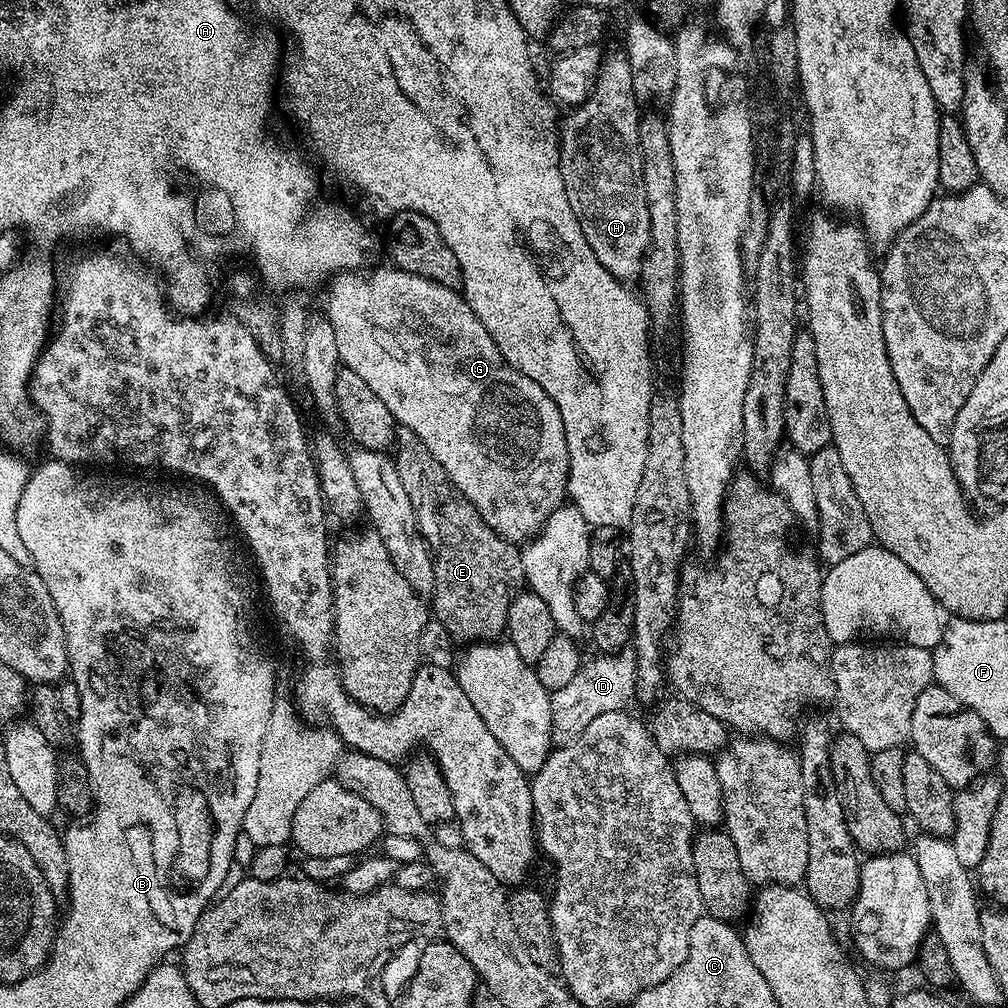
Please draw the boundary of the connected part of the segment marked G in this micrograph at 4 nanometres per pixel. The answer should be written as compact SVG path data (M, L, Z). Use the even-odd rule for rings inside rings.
M395 266L387 267L376 268L369 276L360 276L364 274L356 270L338 272L331 277L330 283L327 285L329 288L326 317L333 326L341 365L354 370L354 374L359 374L368 383L370 390L374 390L374 394L378 394L378 398L382 398L382 402L386 402L386 410L390 410L390 414L396 419L399 427L414 430L414 434L418 434L418 438L422 438L426 450L430 450L430 454L434 454L434 458L438 458L438 462L442 466L442 470L446 470L450 482L454 482L454 486L458 486L458 490L462 490L462 494L475 506L478 514L482 514L482 518L486 522L486 526L490 526L490 530L494 530L503 540L508 540L517 546L531 541L540 535L550 514L554 514L554 510L561 507L568 496L568 447L558 406L548 397L546 390L542 390L542 386L538 386L536 382L526 378L526 374L514 370L514 366L510 366L504 360L504 355L498 350L494 338L490 338L486 326L482 326L482 322L478 322L478 314L474 314L474 310L470 310L470 306L457 289L447 288L446 285L440 285L438 281L408 273Z

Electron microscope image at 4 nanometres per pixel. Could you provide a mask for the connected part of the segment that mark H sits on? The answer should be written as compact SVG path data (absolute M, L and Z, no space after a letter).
M627 55L603 57L596 82L581 104L575 105L568 117L563 117L558 132L560 169L566 186L566 198L570 198L570 210L580 219L582 234L590 244L590 250L621 282L632 282L640 275L644 252L650 242L650 206L646 206L646 186L642 174L640 153L641 105L632 89L632 67Z

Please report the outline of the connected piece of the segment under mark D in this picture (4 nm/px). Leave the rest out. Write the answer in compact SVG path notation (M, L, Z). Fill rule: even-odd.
M625 648L612 655L601 655L594 662L581 665L578 674L569 685L550 694L553 735L564 740L573 740L600 714L625 709L636 691L635 651Z

